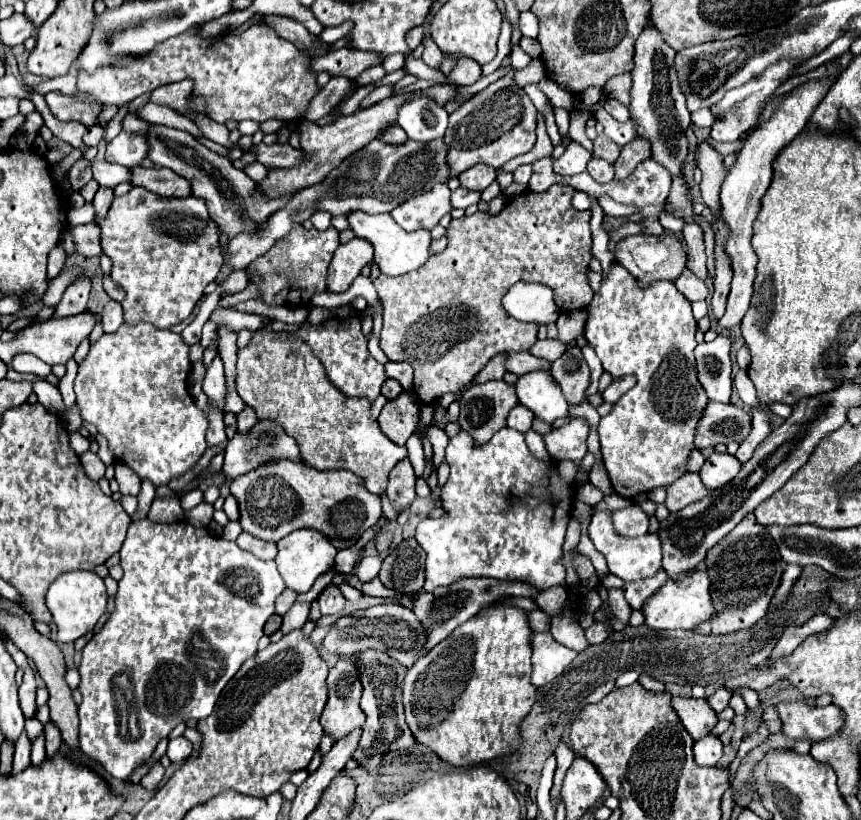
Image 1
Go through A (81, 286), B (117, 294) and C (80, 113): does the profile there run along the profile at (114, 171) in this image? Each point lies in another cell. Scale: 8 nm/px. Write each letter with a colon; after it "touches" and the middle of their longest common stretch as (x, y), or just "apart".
A: apart
B: apart
C: apart

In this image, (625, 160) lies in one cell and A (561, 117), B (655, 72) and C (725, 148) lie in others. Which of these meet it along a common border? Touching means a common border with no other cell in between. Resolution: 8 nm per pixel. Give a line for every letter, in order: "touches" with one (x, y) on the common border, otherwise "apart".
A: apart
B: touches (648, 143)
C: apart

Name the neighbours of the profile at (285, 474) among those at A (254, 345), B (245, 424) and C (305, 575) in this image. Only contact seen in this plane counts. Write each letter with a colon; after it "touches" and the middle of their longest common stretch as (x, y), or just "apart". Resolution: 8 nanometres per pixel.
A: touches (342, 469)
B: apart
C: touches (312, 529)

